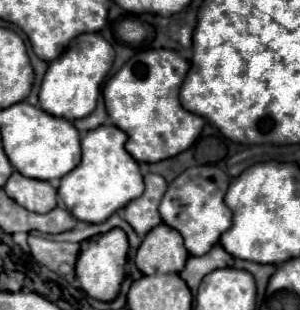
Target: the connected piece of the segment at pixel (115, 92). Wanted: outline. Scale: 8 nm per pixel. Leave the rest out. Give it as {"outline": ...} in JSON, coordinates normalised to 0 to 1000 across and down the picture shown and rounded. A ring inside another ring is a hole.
{"outline":[[[483,161],[417,200],[417,213],[363,252],[343,284],[357,368],[423,445],[423,490],[457,523],[537,523],[590,503],[597,490],[643,471],[683,387],[630,355],[597,326],[597,287],[630,226],[630,200],[583,161]]]}

